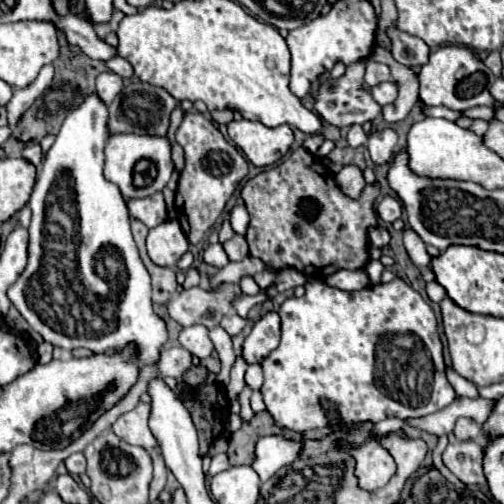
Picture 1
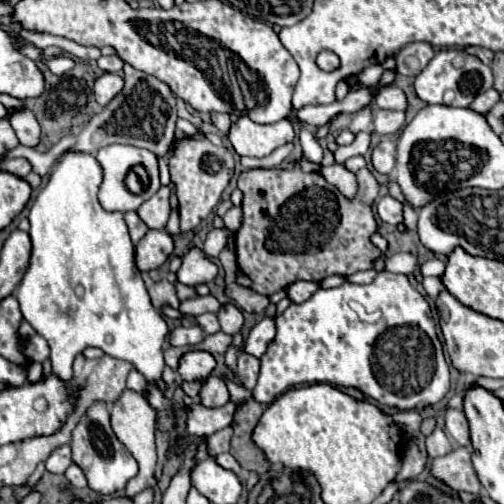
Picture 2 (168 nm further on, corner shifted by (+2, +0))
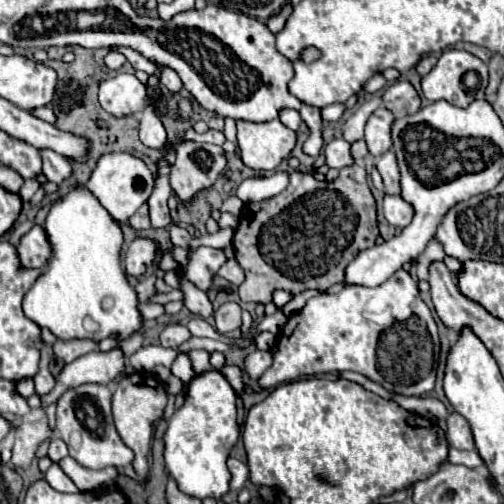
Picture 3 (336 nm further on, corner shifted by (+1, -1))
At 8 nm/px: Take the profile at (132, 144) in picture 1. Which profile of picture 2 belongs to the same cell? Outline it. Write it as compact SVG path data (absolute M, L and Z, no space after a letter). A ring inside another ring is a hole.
M115 143L115 145L109 145L109 147L103 147L99 153L97 153L97 161L101 163L103 167L103 183L101 183L101 191L99 191L99 203L107 209L107 211L121 211L121 213L127 213L127 211L135 211L143 201L147 201L149 197L153 197L157 193L157 189L161 187L159 183L159 165L157 165L157 155L153 155L153 151L145 151L141 147L135 147L135 145L121 145L121 143ZM135 165L143 165L147 169L147 177L149 177L149 185L147 185L147 191L141 191L139 195L131 193L127 187L125 187L125 175L131 167Z

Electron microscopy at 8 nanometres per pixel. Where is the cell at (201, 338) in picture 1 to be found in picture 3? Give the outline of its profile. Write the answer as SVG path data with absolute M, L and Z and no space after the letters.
M172 324L172 326L166 326L160 334L160 344L164 348L178 348L182 342L186 342L192 334L188 332L186 326L182 324Z

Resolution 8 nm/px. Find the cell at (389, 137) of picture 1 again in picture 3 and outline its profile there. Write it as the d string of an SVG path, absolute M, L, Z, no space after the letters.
M386 152L376 160L376 168L382 174L384 180L384 192L386 194L400 194L400 172L396 164L394 152Z

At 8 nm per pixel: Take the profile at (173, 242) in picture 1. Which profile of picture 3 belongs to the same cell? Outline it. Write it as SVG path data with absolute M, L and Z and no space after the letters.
M136 238L124 252L124 266L128 276L142 276L156 260L156 246L152 240Z

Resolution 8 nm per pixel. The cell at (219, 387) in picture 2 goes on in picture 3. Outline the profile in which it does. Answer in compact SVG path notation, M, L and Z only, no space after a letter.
M210 370L194 376L188 384L184 404L178 410L174 410L172 418L168 420L168 428L164 432L164 462L168 474L178 482L178 488L184 494L200 500L208 496L220 500L230 490L230 472L226 460L238 436L240 436L240 426L236 422L236 392L228 384L228 380L218 370Z

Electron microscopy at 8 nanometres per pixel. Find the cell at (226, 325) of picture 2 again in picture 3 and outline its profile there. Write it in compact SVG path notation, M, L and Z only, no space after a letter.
M226 302L222 304L216 312L214 312L214 318L216 318L216 330L220 334L228 334L236 328L240 328L242 320L240 320L240 306L236 302Z

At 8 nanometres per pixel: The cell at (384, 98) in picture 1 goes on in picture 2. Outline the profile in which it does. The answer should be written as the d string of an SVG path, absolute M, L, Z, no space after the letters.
M389 85L389 87L383 87L377 97L375 97L375 103L379 109L399 109L399 111L405 111L407 107L407 97L403 93L403 89L395 87L395 85Z

